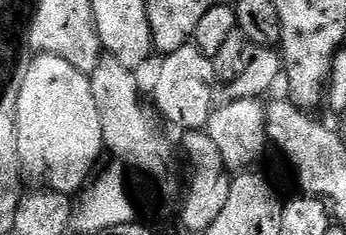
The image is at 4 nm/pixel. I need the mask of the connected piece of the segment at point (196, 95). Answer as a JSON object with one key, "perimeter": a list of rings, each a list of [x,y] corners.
{"perimeter":[[[191,43],[180,47],[176,51],[165,54],[161,58],[162,66],[158,69],[158,74],[154,77],[154,105],[171,121],[174,125],[179,125],[182,129],[192,129],[190,131],[205,130],[210,110],[216,105],[216,78],[214,76],[214,63],[212,58],[204,51],[200,51],[197,45]]]}

